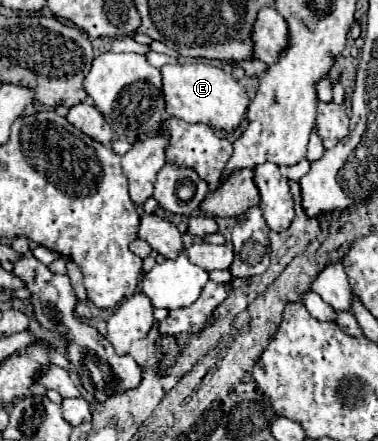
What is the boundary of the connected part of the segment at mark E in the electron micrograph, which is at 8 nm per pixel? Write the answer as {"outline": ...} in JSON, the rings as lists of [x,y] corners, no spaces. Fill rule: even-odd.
{"outline":[[[190,61],[164,65],[160,73],[168,115],[184,119],[186,123],[204,123],[222,131],[234,131],[244,121],[250,99],[246,89],[224,69],[204,61]]]}

